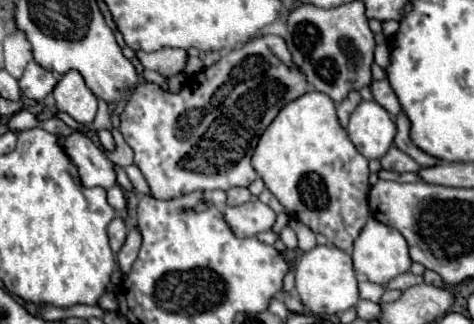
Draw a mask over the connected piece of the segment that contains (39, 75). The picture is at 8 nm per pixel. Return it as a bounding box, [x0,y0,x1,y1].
[20,61,58,101]

